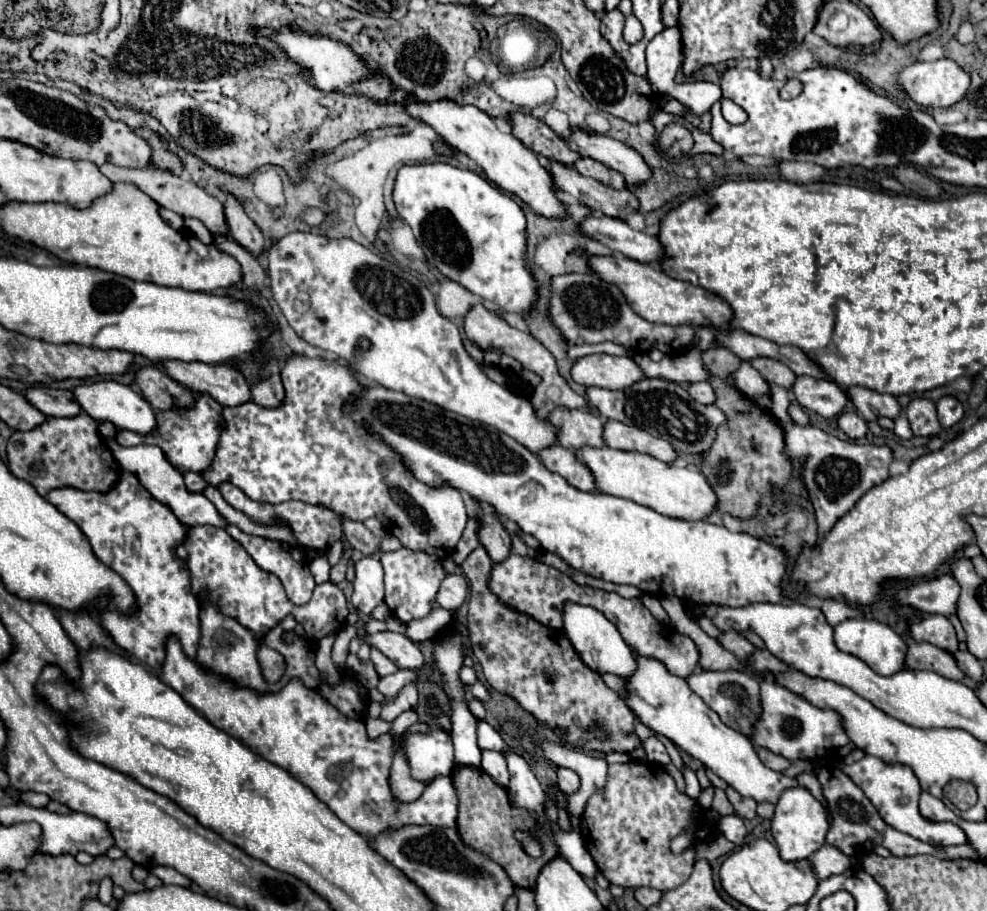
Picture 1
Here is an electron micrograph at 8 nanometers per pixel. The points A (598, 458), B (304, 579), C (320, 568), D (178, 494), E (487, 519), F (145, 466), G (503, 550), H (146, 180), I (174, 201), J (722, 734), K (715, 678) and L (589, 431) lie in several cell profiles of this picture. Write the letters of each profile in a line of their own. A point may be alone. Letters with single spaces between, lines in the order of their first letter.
A
B
C
D F
E G
H I
J
K
L

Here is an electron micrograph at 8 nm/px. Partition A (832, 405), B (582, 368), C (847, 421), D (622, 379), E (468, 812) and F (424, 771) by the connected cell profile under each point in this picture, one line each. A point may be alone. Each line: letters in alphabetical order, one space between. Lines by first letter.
A
B D
C
E
F

